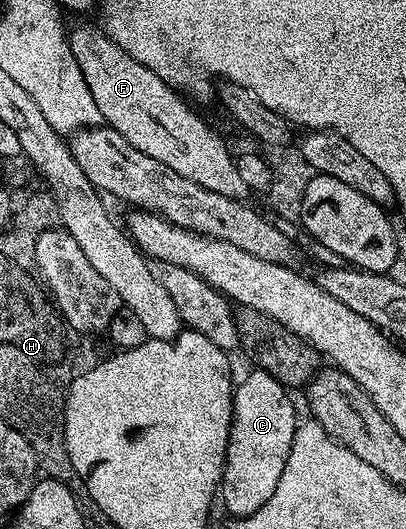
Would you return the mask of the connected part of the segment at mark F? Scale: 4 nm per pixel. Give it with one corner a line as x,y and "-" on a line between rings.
76,25
72,29
71,26
67,36
83,81
90,87
101,120
109,128
118,131
144,155
165,163
182,179
190,179
190,183
198,183
198,187
206,187
206,191
237,199
249,196
246,182
238,175
233,150
228,150
227,143
187,105
169,82
126,55
103,28

